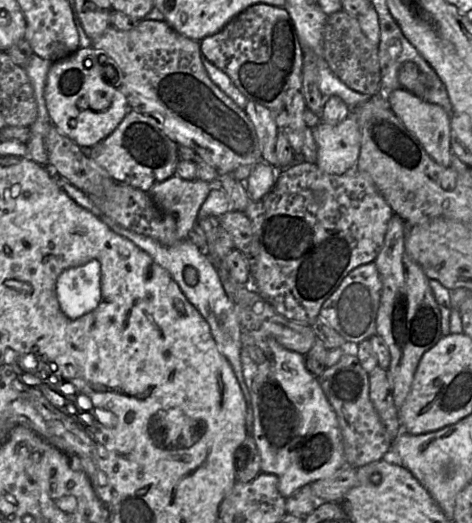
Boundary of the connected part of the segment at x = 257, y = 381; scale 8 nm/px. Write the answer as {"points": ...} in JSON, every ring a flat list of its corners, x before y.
{"points":[[242,330,242,373,253,407,253,437,260,455,260,470,278,478,279,493,286,499,303,486,327,478,346,466,336,414,318,378,306,368,305,356,280,345,265,331]]}

